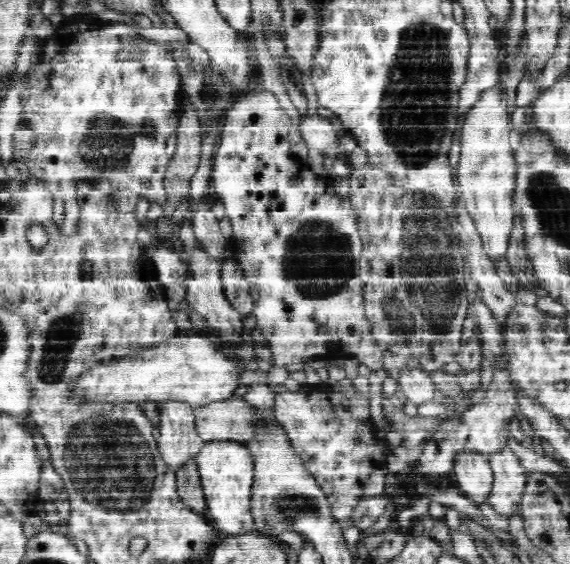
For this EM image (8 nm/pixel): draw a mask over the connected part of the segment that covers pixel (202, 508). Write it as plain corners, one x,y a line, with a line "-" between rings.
194,461
176,473
178,495
191,511
208,518
209,506

